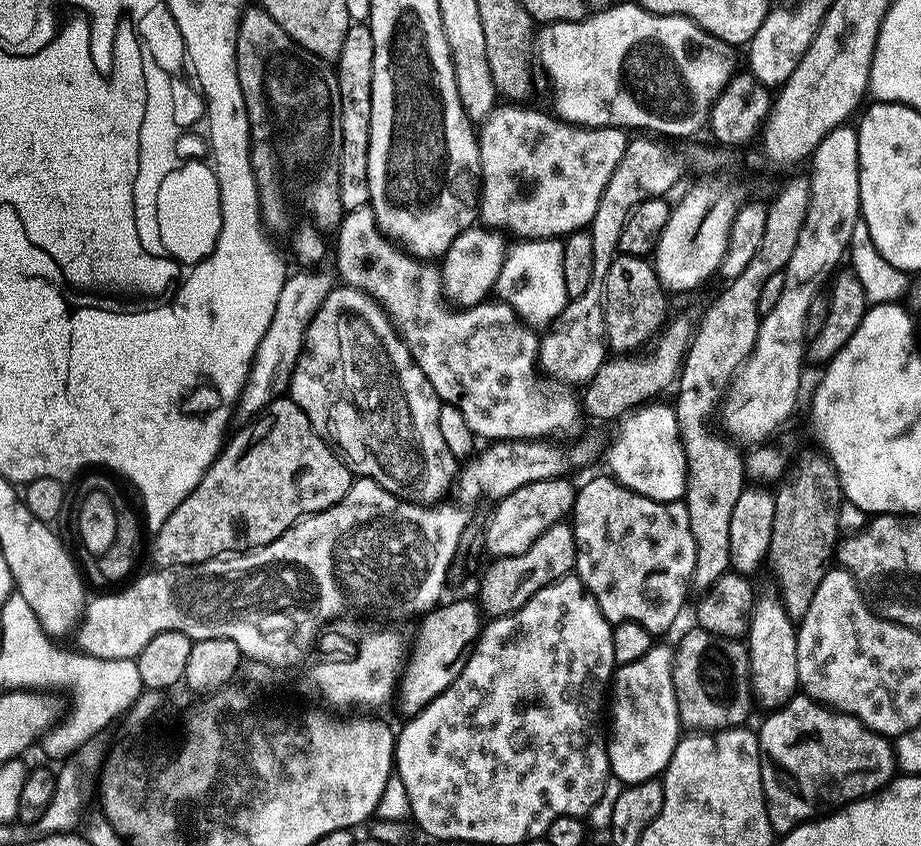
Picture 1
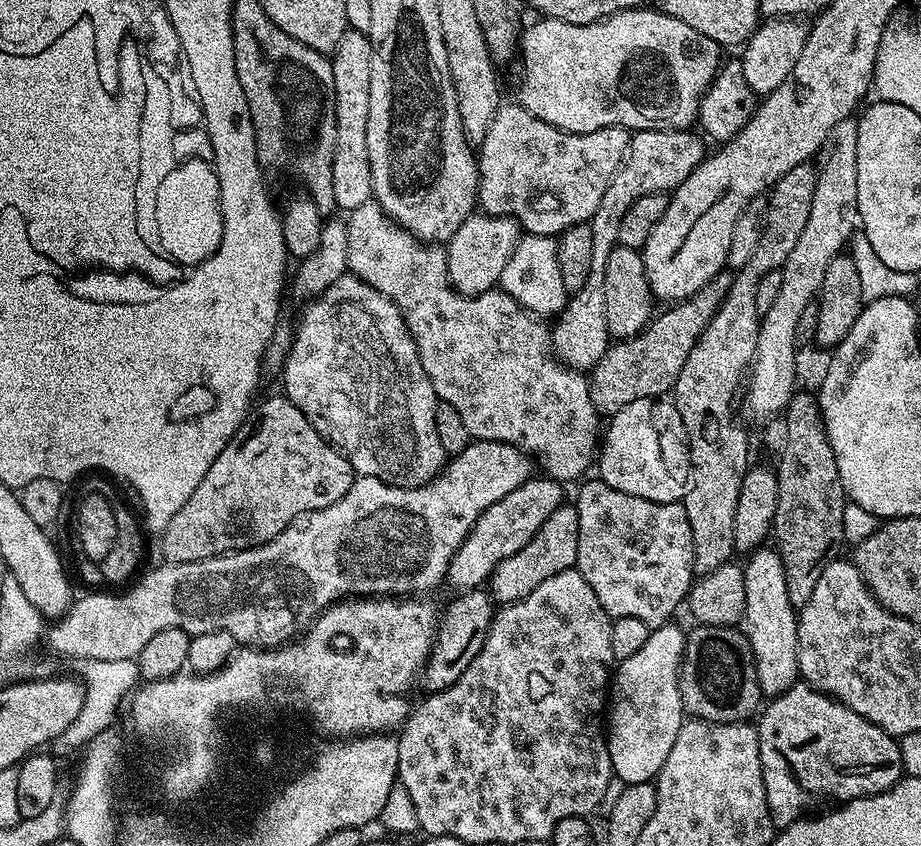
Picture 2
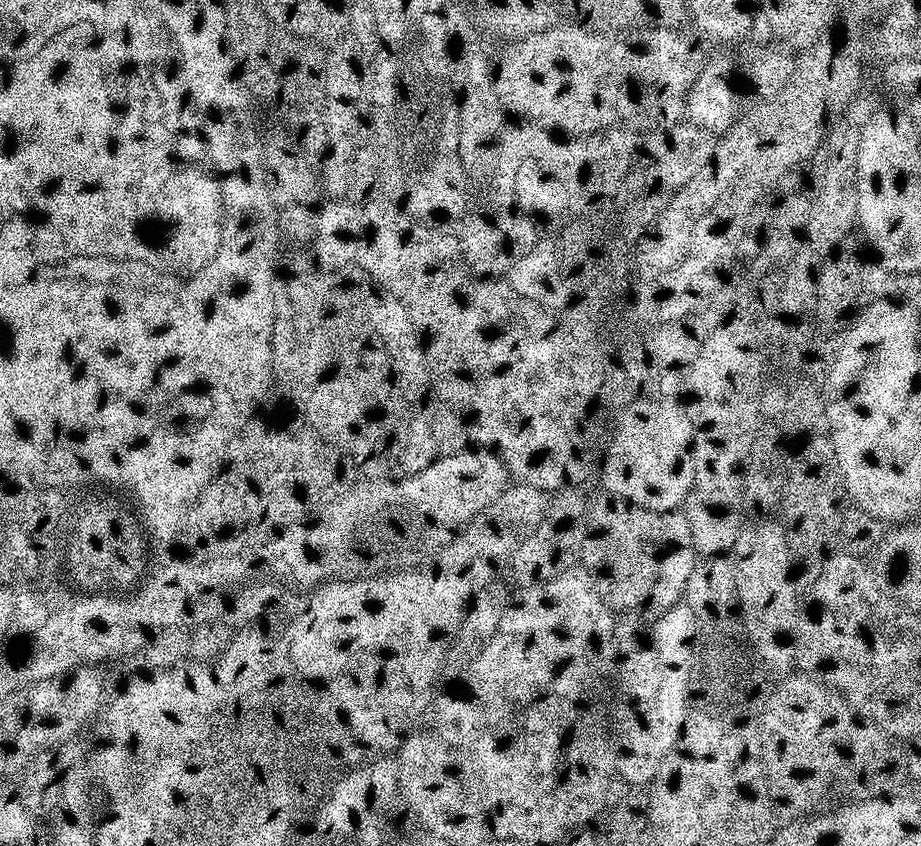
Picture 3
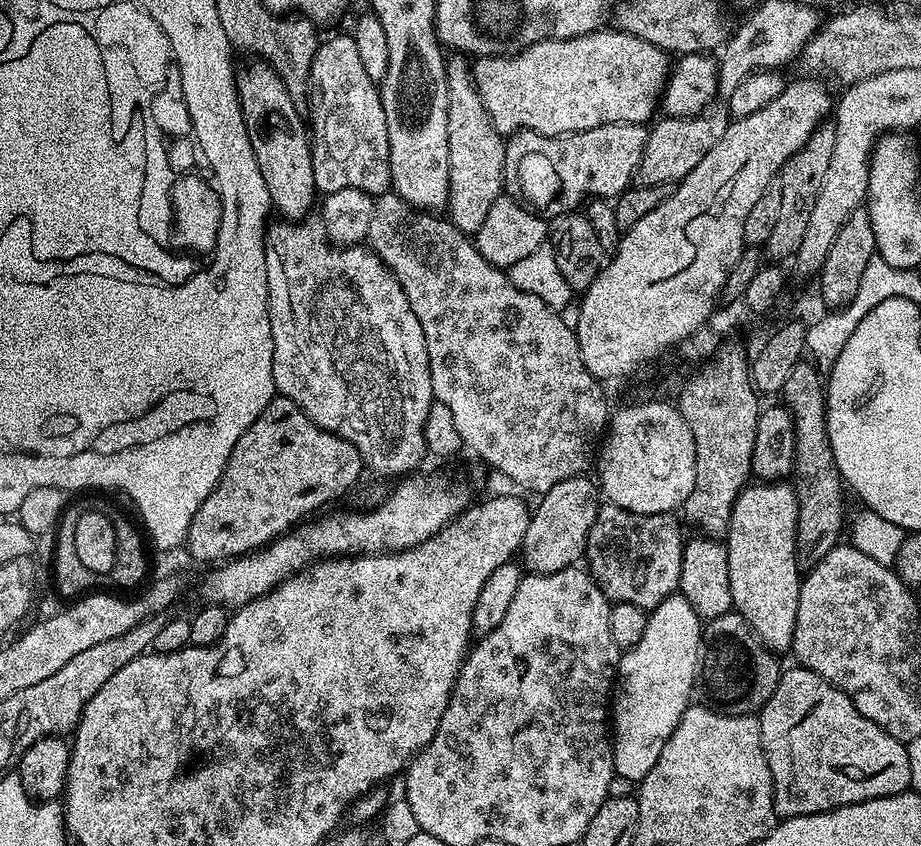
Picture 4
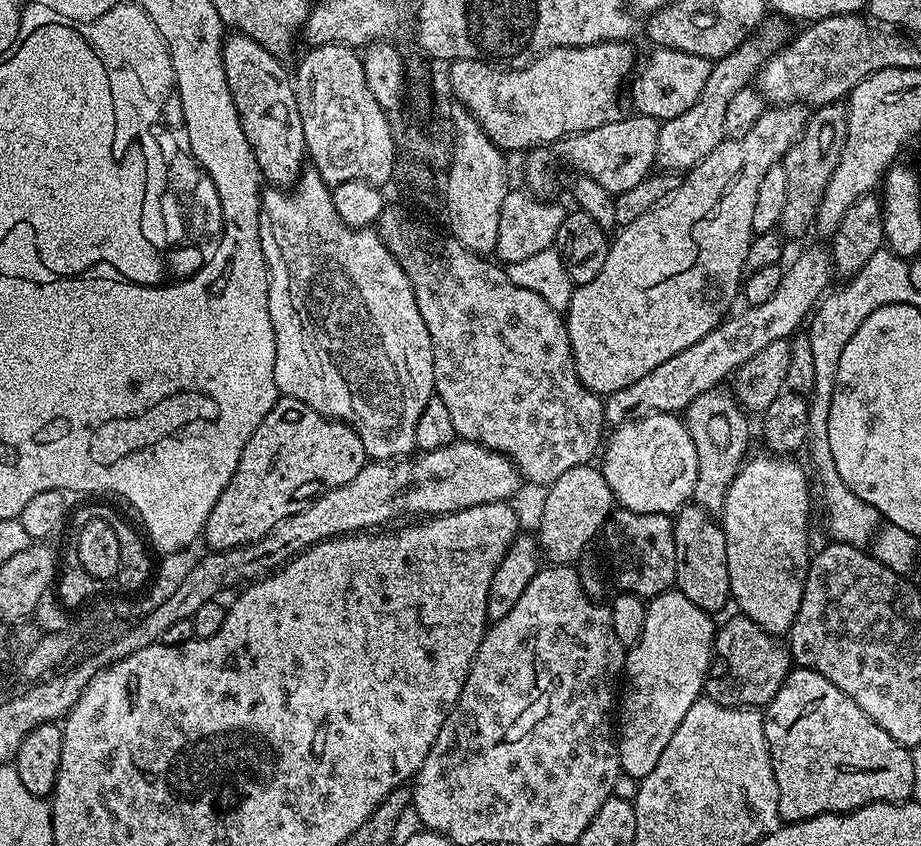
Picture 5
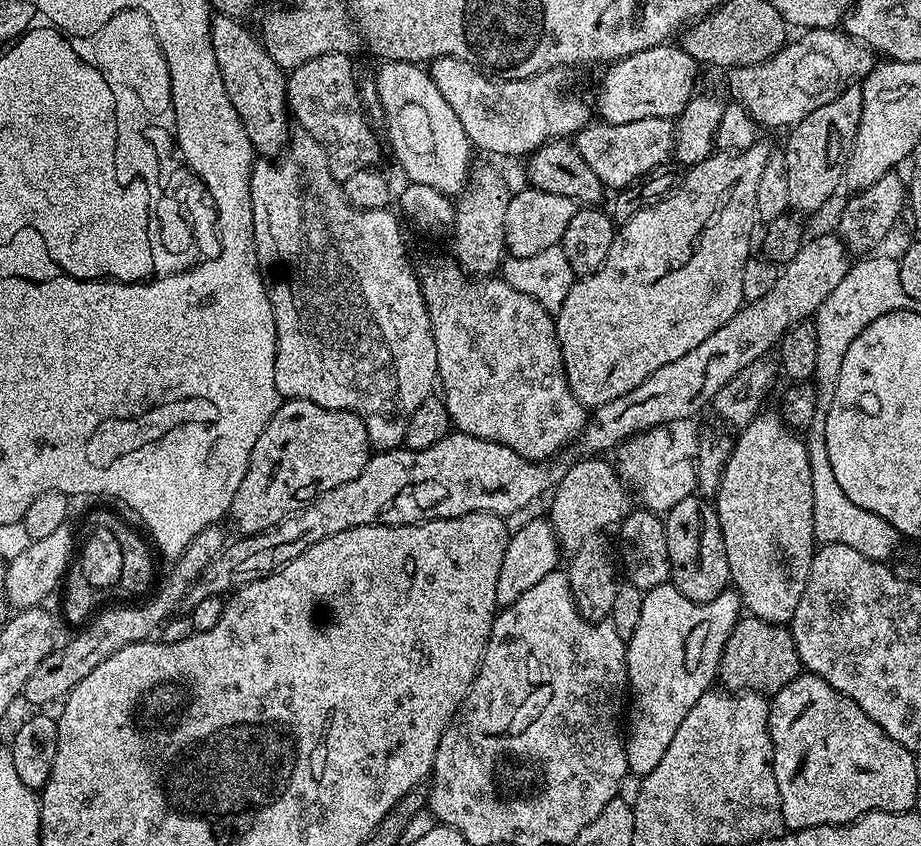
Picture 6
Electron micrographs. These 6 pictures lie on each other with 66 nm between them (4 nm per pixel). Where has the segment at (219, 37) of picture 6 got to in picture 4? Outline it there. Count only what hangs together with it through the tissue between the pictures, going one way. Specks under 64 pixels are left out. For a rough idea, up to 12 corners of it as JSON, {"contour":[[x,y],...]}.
{"contour":[[264,61],[236,74],[239,105],[275,211],[317,197],[310,134]]}

